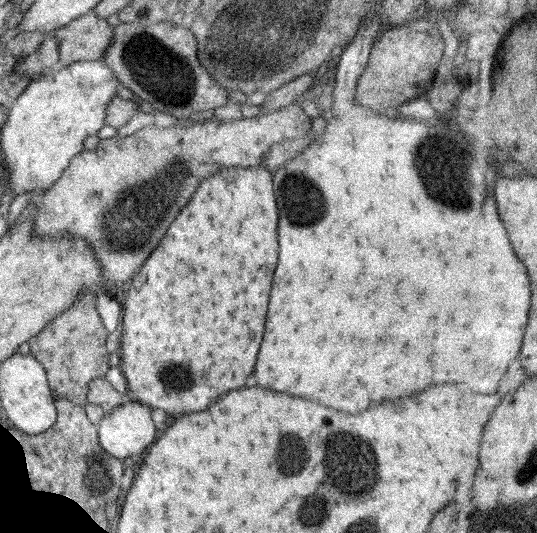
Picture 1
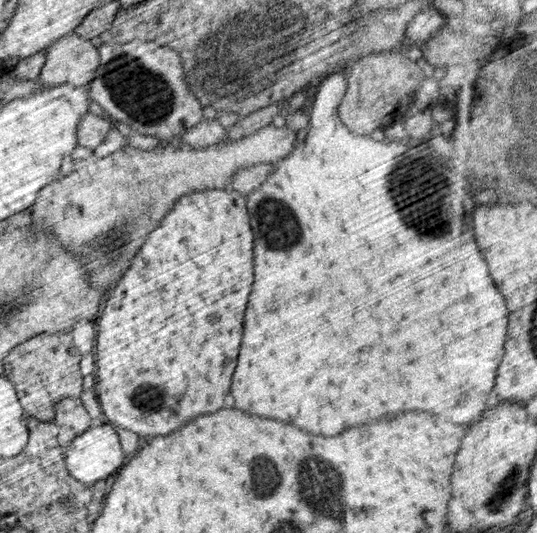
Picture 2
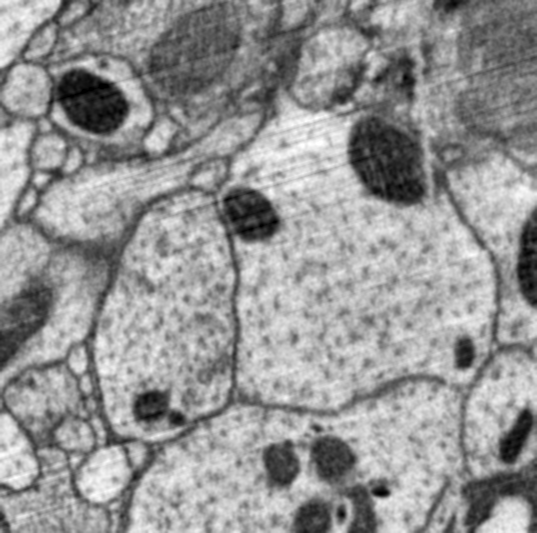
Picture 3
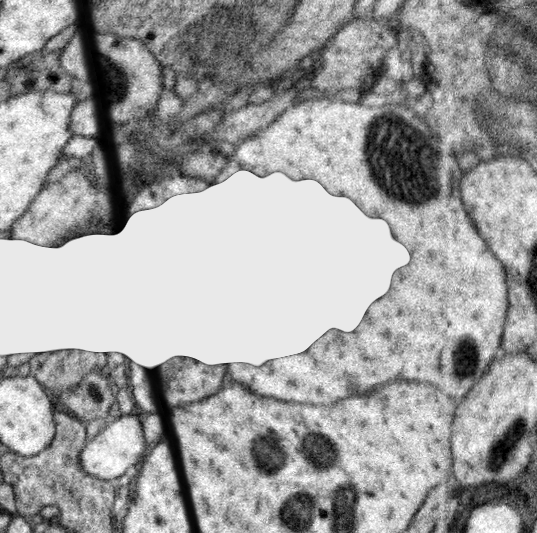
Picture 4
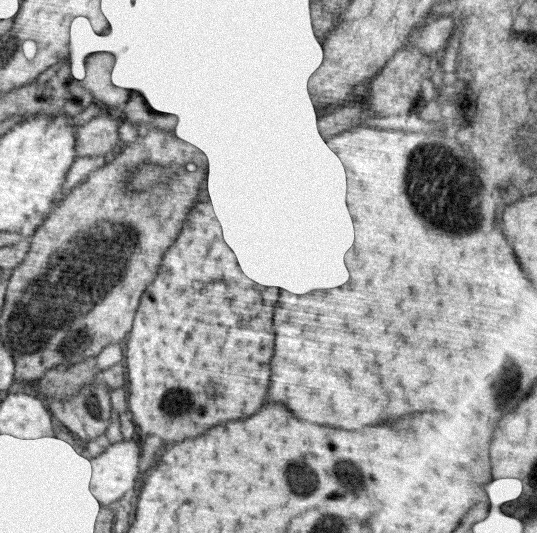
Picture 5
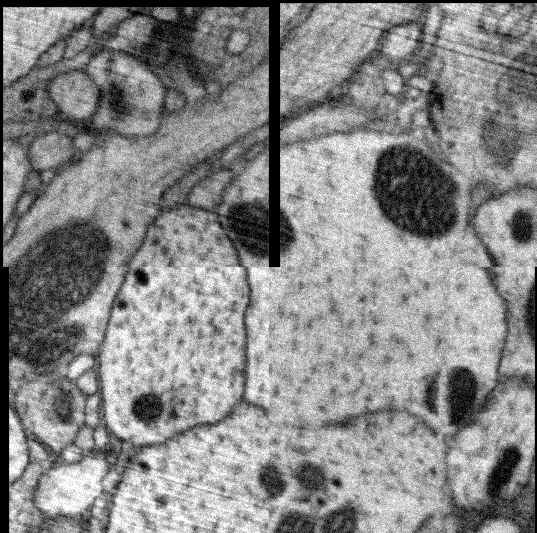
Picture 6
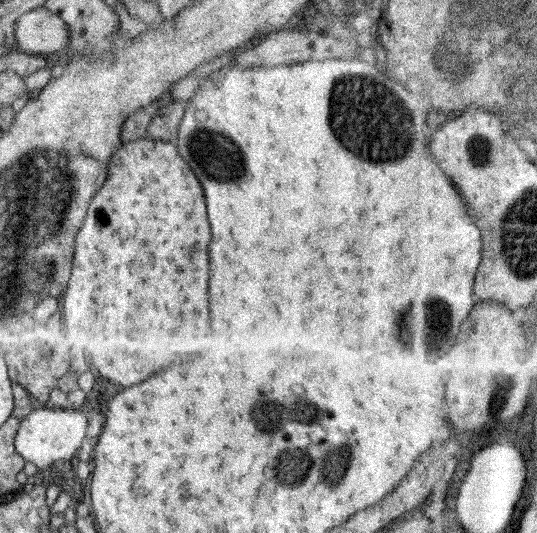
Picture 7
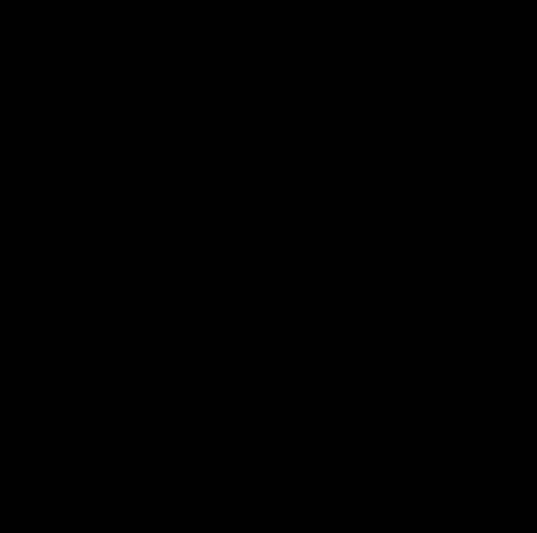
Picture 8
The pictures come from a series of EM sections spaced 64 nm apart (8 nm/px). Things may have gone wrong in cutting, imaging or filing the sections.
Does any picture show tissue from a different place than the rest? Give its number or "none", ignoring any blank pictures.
none

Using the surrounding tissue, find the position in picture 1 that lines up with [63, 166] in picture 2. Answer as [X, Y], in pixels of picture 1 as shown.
[84, 145]

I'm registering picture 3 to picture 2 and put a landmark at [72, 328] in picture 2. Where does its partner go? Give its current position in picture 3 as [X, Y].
[68, 351]

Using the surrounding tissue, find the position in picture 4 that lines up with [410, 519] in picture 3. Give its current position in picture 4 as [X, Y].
[392, 523]

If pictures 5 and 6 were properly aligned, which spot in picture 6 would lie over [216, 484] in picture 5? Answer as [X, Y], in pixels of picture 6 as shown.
[191, 489]

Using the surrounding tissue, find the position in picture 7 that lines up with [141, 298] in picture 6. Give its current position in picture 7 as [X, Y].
[104, 239]

